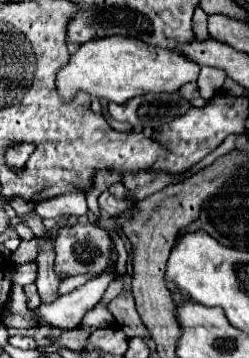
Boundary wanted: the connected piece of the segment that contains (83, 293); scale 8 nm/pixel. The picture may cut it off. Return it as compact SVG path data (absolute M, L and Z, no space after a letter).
M113 247L111 263L107 265L107 271L103 271L99 277L89 279L85 285L73 289L71 293L61 295L55 303L39 307L43 321L51 327L61 327L61 329L79 327L83 315L103 299L105 289L115 279L115 273L111 271L115 269L115 261L117 261L117 249Z

